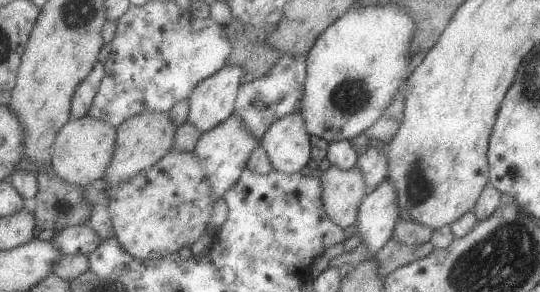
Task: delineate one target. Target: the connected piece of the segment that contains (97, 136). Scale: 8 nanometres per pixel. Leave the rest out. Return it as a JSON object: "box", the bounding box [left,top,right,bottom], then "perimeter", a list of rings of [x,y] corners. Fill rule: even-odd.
{"box":[52,115,117,187],"perimeter":[[[90,115],[72,119],[61,130],[55,142],[55,156],[52,163],[56,174],[68,183],[87,187],[96,180],[104,179],[116,153],[117,128],[108,122]]]}

